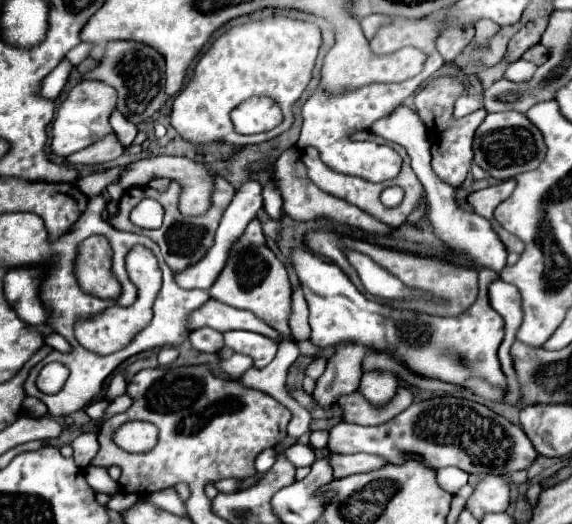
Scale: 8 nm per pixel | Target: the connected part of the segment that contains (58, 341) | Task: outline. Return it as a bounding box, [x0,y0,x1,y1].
[45,334,73,354]

